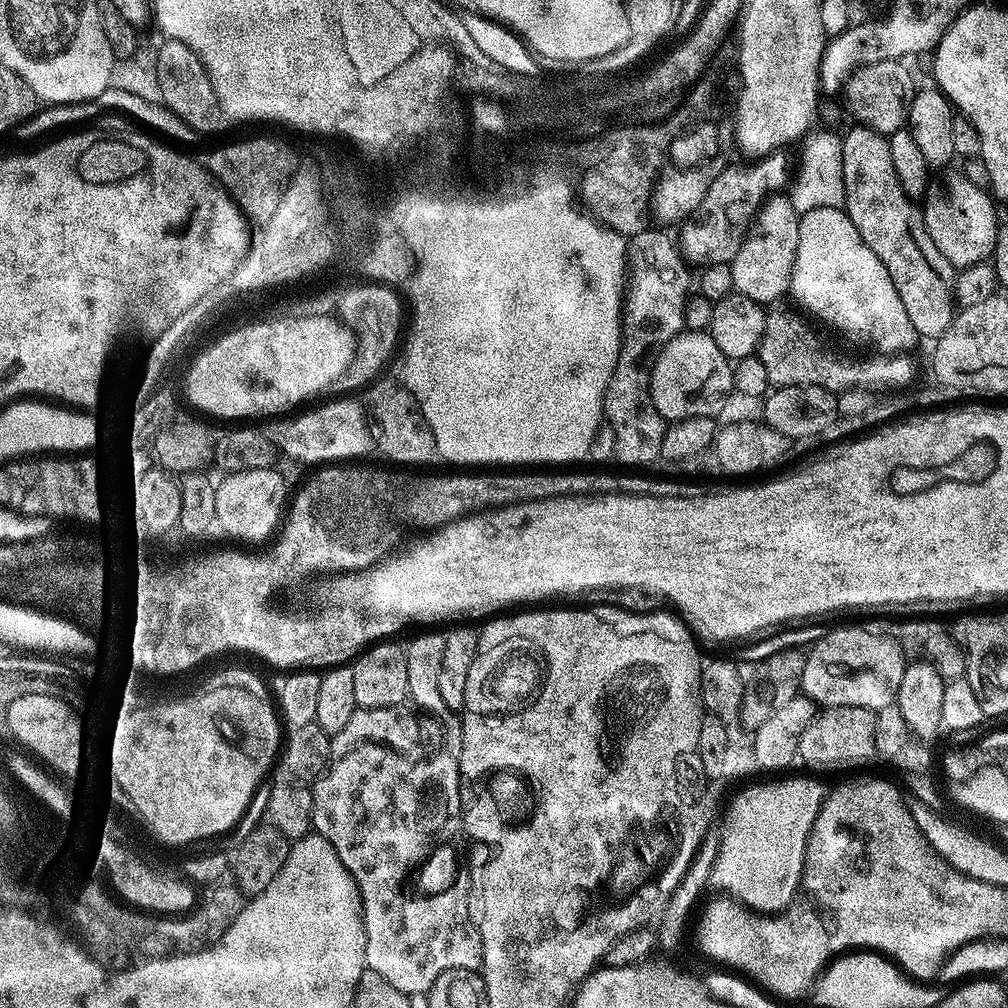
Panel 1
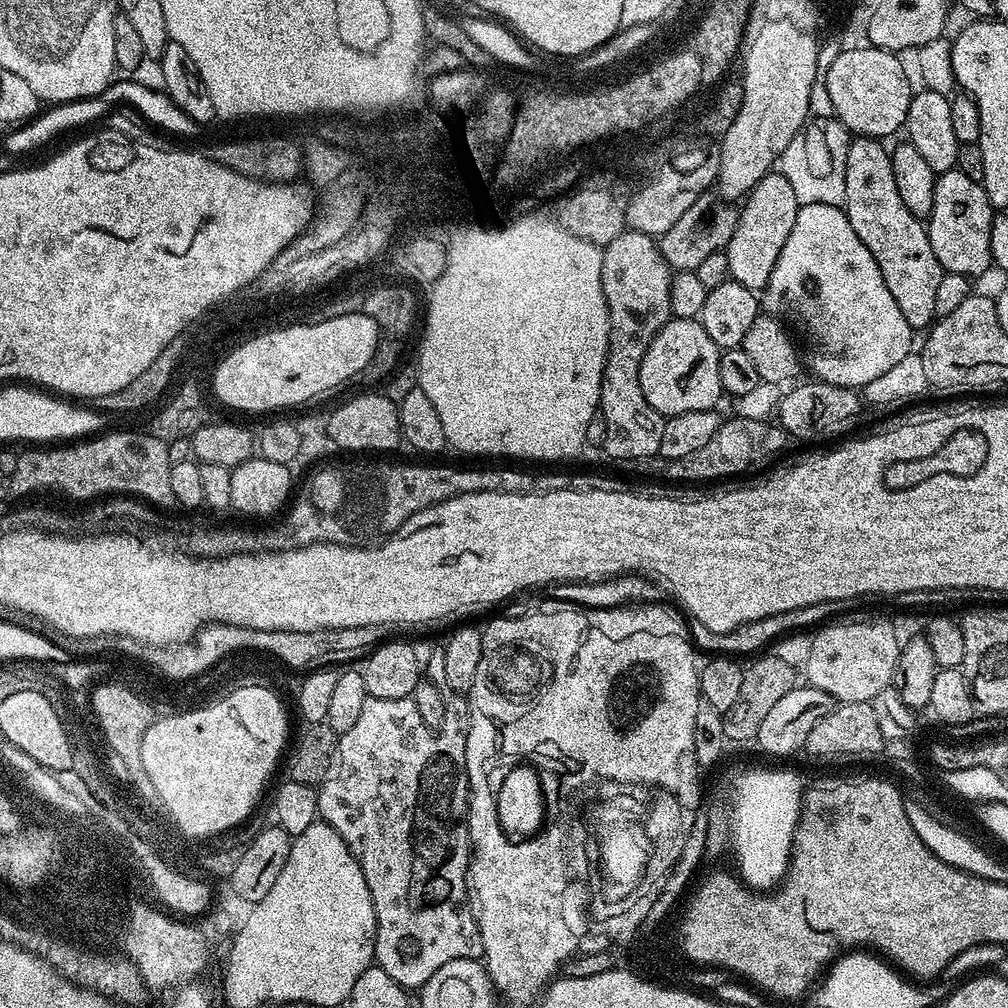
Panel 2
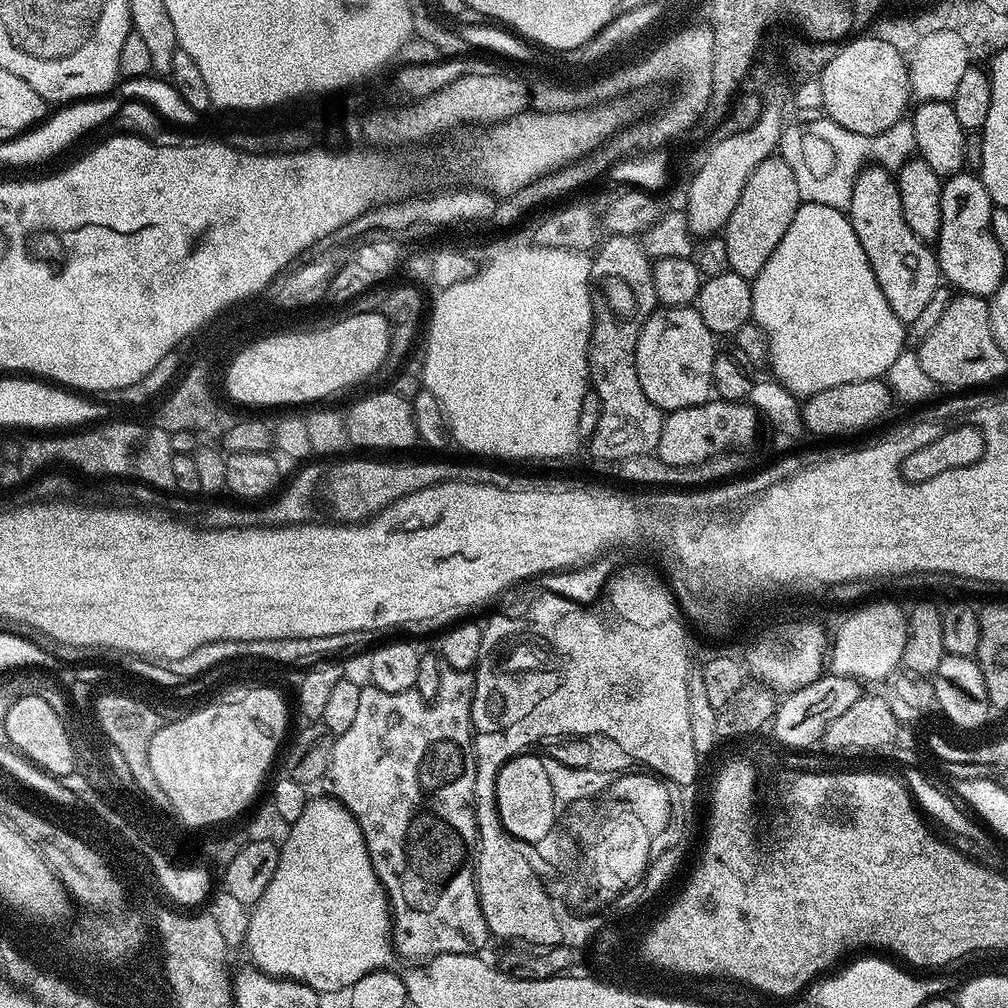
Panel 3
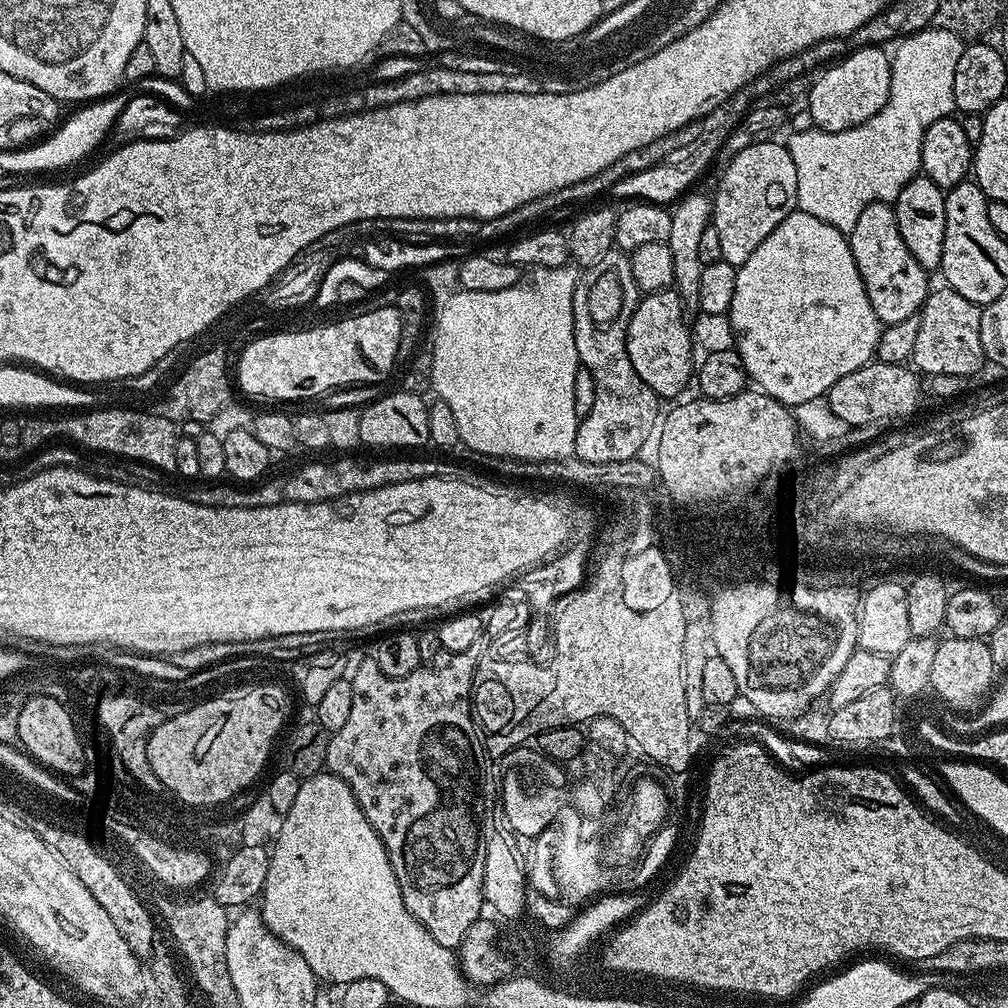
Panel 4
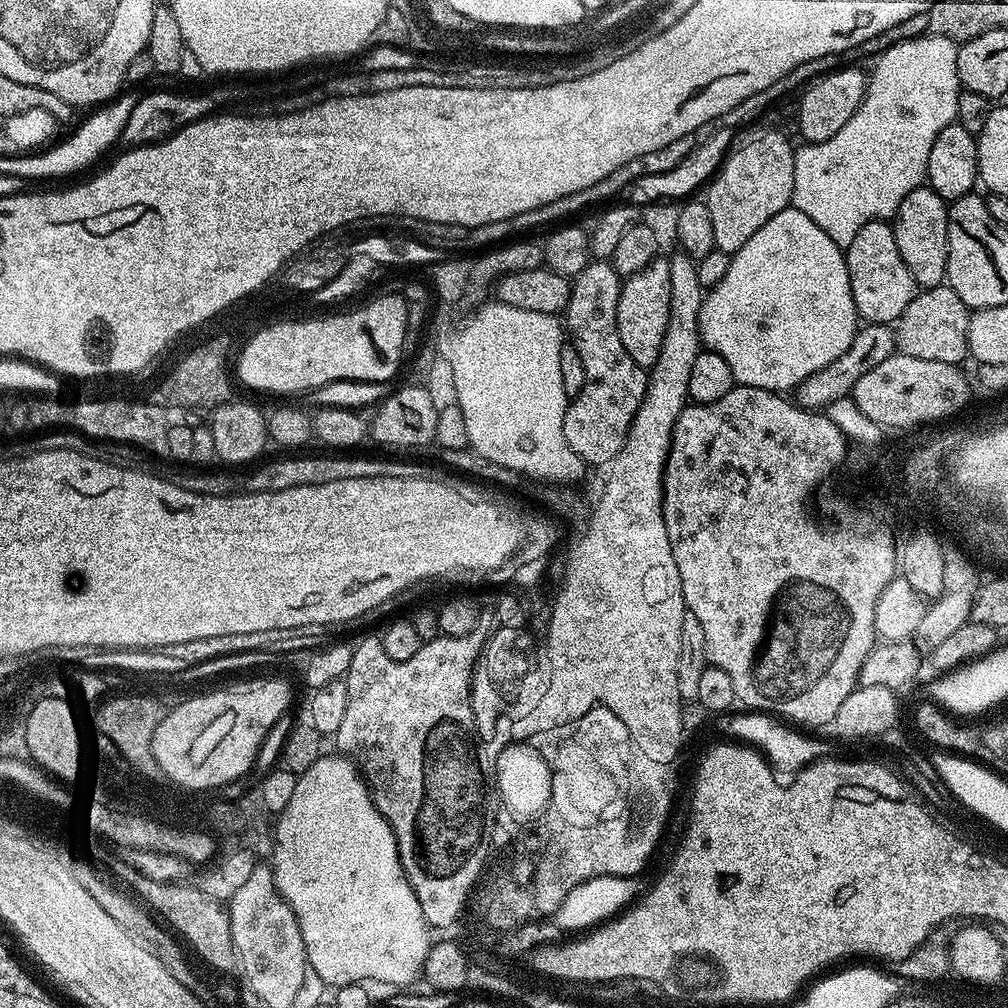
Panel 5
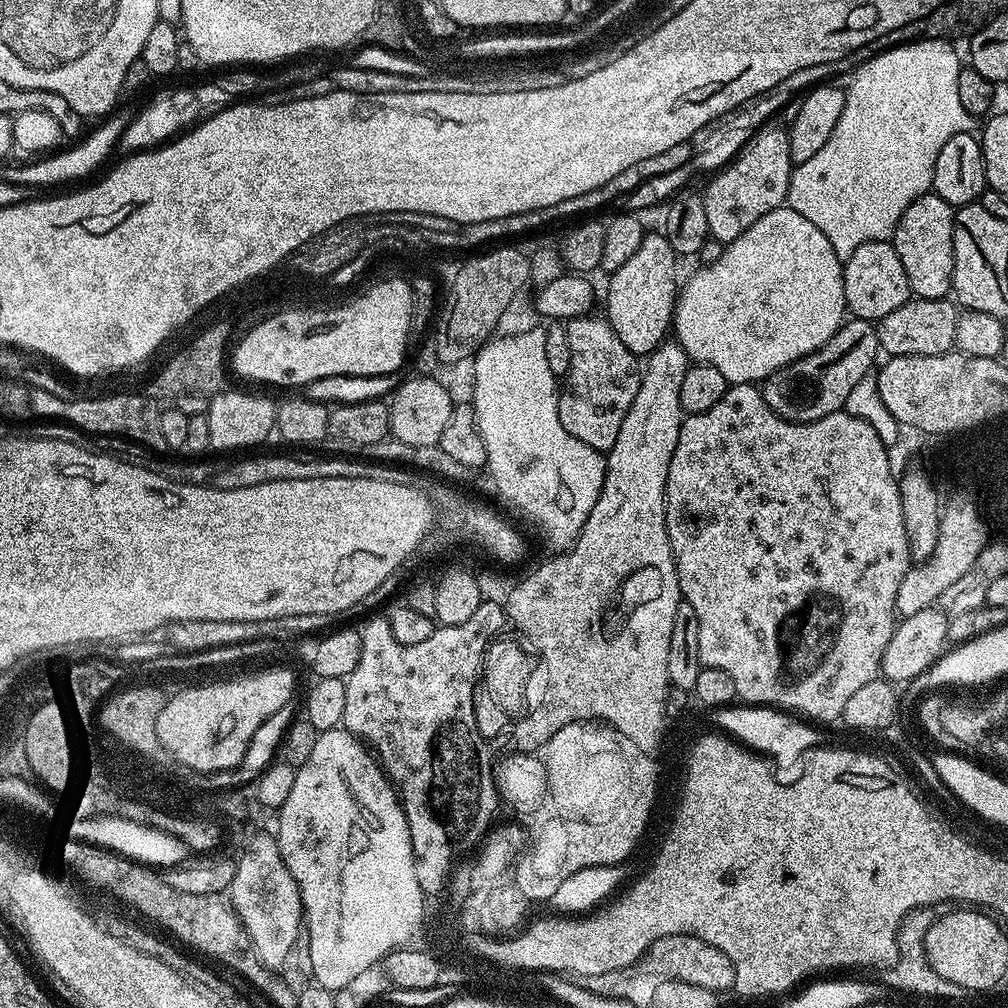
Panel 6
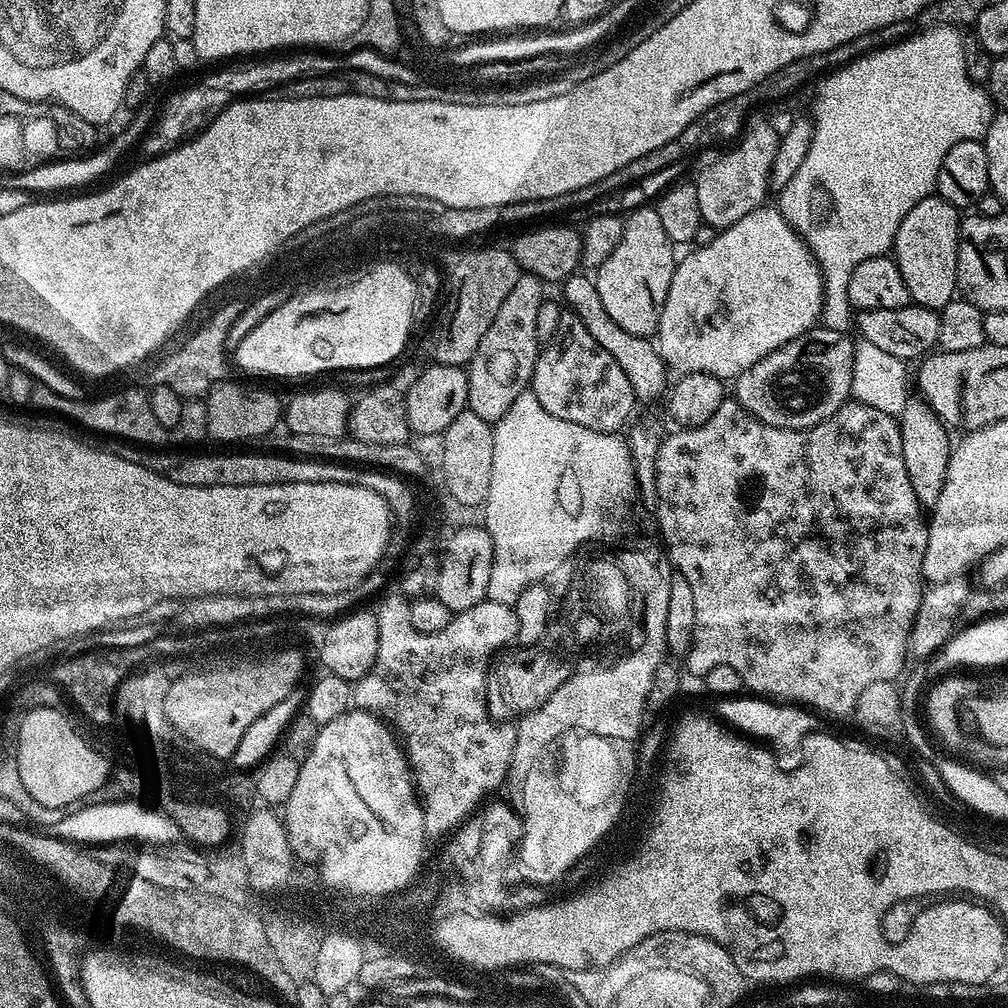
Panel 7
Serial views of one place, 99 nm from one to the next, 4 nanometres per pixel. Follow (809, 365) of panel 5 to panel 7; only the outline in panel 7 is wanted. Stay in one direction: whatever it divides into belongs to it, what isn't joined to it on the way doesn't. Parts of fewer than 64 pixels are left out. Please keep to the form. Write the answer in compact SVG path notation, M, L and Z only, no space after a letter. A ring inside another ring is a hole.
M751 212L744 222L717 231L710 246L693 247L691 251L677 263L670 278L658 329L660 354L673 373L705 372L728 382L766 354L817 327L824 310L824 276L816 255L796 232L758 234L758 214Z

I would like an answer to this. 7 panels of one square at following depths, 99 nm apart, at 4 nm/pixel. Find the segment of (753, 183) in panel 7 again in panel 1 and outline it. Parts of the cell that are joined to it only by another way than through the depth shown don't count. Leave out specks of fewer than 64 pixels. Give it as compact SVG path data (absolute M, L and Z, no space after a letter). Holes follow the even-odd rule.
M778 194L765 201L748 229L748 236L742 242L742 250L738 250L730 265L734 274L734 289L739 295L758 304L772 306L779 301L776 299L783 292L789 291L798 250L800 218L801 213L794 210L791 199L785 195Z

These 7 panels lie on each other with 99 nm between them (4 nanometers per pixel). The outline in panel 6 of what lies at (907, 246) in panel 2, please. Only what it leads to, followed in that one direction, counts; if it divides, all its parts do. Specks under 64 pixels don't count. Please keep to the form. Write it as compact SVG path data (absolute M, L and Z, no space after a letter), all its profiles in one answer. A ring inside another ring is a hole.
M887 240L862 242L854 254L846 257L843 265L844 306L857 320L878 322L912 296L906 270L902 270L902 258L898 258L896 247Z

